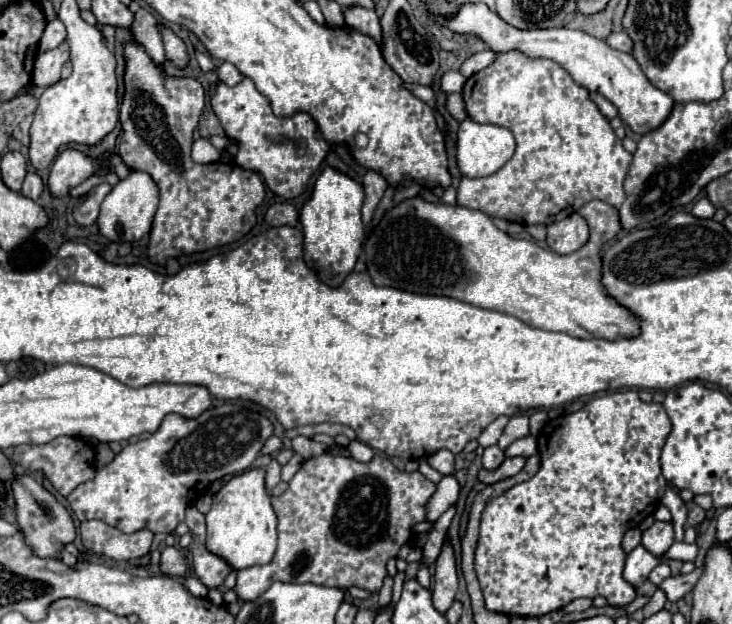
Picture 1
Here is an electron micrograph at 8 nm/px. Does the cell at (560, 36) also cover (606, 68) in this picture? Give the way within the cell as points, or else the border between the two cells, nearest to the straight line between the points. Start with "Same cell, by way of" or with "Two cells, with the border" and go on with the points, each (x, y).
Same cell, by way of (589, 42)

